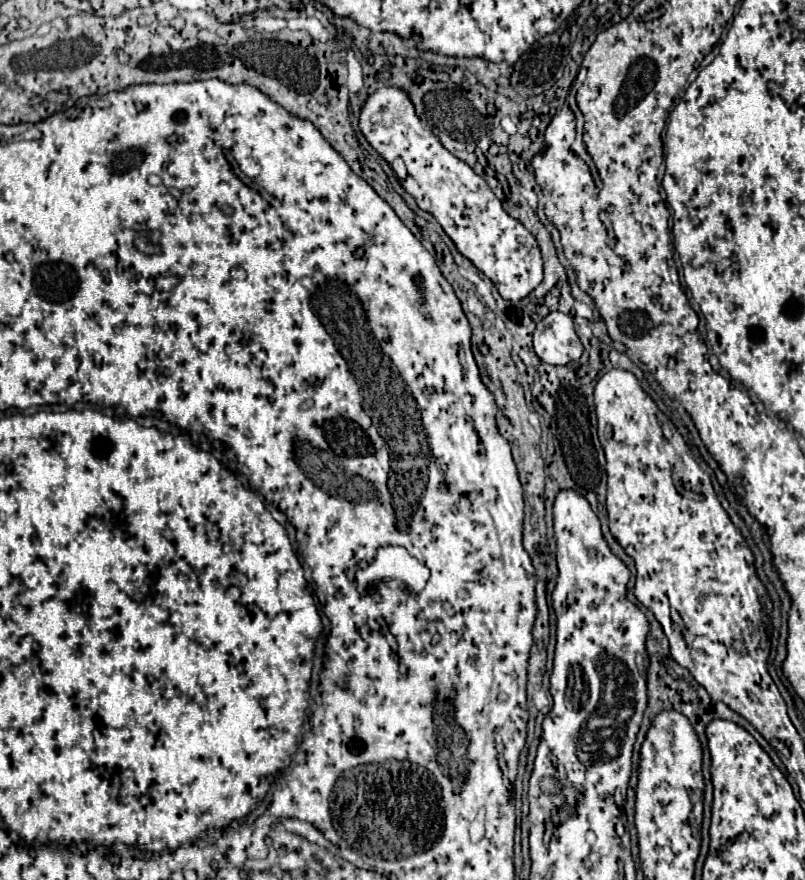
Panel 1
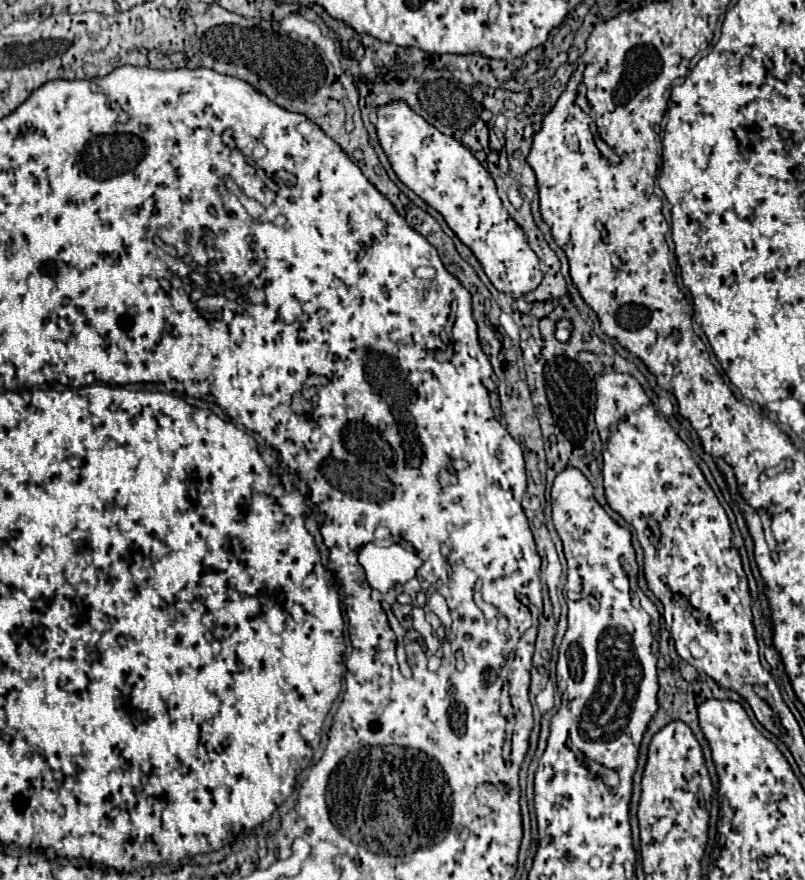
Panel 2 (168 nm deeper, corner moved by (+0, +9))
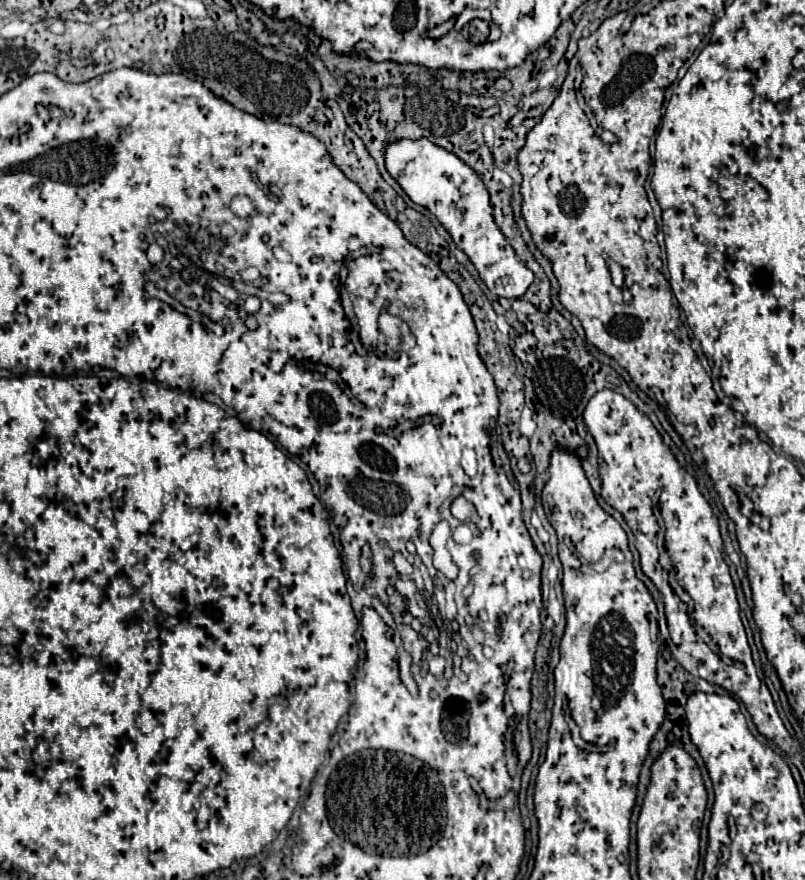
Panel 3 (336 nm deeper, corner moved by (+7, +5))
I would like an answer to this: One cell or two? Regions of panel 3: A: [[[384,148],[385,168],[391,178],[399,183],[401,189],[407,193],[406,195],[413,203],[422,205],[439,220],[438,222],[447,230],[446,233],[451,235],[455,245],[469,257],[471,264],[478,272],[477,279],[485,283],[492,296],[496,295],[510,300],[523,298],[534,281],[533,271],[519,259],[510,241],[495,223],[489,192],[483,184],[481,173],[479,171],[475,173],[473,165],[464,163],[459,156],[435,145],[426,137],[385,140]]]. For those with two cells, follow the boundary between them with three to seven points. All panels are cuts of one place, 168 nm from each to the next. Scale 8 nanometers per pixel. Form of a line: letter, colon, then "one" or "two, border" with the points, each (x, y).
A: one

